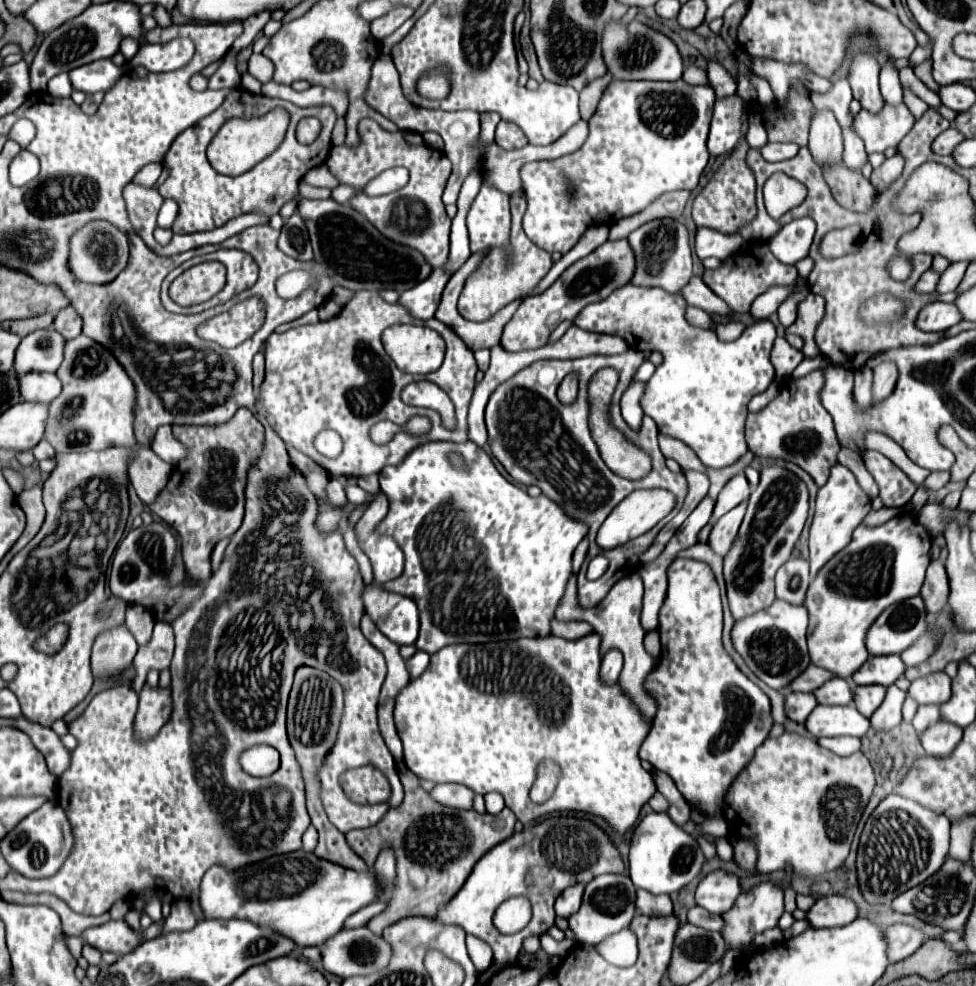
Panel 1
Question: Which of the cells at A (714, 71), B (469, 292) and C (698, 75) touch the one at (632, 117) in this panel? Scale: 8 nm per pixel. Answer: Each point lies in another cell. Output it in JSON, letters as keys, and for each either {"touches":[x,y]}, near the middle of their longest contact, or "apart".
{"A":{"touches":[713,90]},"B":{"touches":[525,231]},"C":{"touches":[693,84]}}

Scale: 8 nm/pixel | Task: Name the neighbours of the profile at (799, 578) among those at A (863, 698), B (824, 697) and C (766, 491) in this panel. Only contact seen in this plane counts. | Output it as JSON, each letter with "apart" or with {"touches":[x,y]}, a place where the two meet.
{"A":"apart","B":"apart","C":{"touches":[774,576]}}

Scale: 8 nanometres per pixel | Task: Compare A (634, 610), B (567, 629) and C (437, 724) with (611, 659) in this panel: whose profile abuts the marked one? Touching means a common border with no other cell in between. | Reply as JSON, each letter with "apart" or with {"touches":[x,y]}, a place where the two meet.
{"A":{"touches":[622,659]},"B":"apart","C":{"touches":[599,674]}}

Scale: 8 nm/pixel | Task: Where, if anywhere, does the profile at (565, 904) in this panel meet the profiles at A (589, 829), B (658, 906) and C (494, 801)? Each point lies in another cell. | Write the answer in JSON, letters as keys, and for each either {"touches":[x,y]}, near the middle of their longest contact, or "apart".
{"A":{"touches":[562,892]},"B":"apart","C":"apart"}

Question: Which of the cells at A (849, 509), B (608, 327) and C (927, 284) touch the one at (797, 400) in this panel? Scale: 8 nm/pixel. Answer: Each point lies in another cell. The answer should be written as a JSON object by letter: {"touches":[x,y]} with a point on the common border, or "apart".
{"A":{"touches":[828,476]},"B":{"touches":[744,432]},"C":"apart"}

